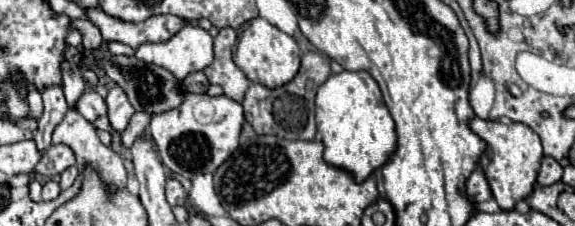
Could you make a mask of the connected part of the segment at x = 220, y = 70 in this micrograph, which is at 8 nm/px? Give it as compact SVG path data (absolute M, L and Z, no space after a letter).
M221 28L215 38L215 60L211 66L207 66L203 72L209 78L211 84L219 84L231 100L241 102L247 88L249 78L235 66L231 58L231 50L235 46L235 30L233 28Z

